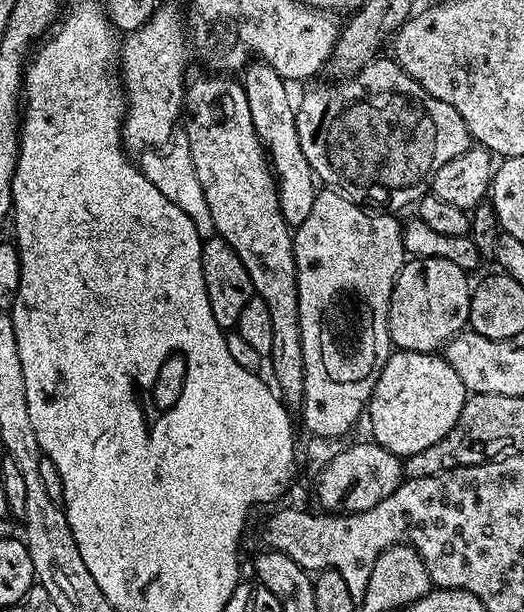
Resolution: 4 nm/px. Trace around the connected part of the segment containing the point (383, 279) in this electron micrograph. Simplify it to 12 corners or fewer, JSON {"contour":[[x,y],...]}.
{"contour":[[333,188],[294,229],[303,424],[364,419],[403,224]]}

